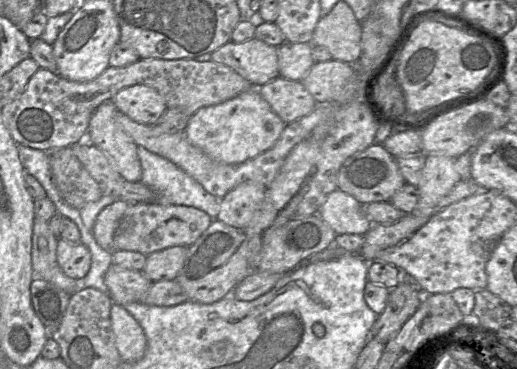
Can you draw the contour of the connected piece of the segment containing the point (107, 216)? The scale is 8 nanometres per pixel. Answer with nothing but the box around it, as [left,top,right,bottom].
[91,200,128,252]

